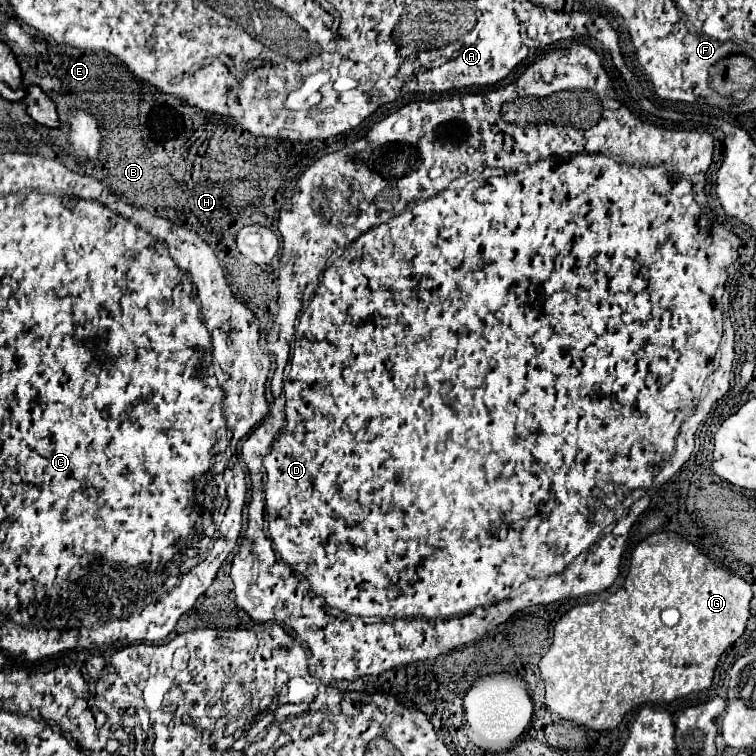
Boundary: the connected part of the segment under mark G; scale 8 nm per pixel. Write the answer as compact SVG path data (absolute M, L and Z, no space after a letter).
M664 531L662 533L652 533L642 543L636 545L636 549L632 553L632 563L630 563L628 577L626 577L624 587L620 591L616 591L606 601L578 605L578 607L570 609L566 615L562 615L560 621L556 623L554 643L548 649L548 653L540 659L540 673L542 673L542 681L546 683L546 703L548 703L548 707L556 715L560 715L562 719L574 721L574 723L584 725L588 729L604 731L604 729L614 729L622 721L622 717L628 711L632 711L634 707L638 707L638 705L644 705L644 703L670 703L670 701L674 701L678 697L686 697L688 693L698 693L698 691L710 687L718 659L722 657L722 653L746 629L746 623L748 623L748 617L750 617L750 607L748 607L750 605L750 599L752 599L750 585L742 577L730 575L726 569L714 565L704 553L698 551L696 545L688 543L686 539L682 539L676 533L664 533Z

